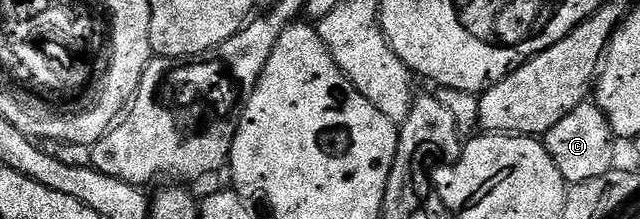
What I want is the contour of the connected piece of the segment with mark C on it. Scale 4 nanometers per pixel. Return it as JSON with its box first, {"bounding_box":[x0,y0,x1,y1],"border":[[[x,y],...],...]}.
{"bounding_box":[545,102,613,185],"border":[[[594,102],[576,104],[545,132],[547,153],[553,158],[557,170],[561,170],[568,185],[597,178],[612,167],[611,140],[613,141],[613,133],[607,116]]]}

